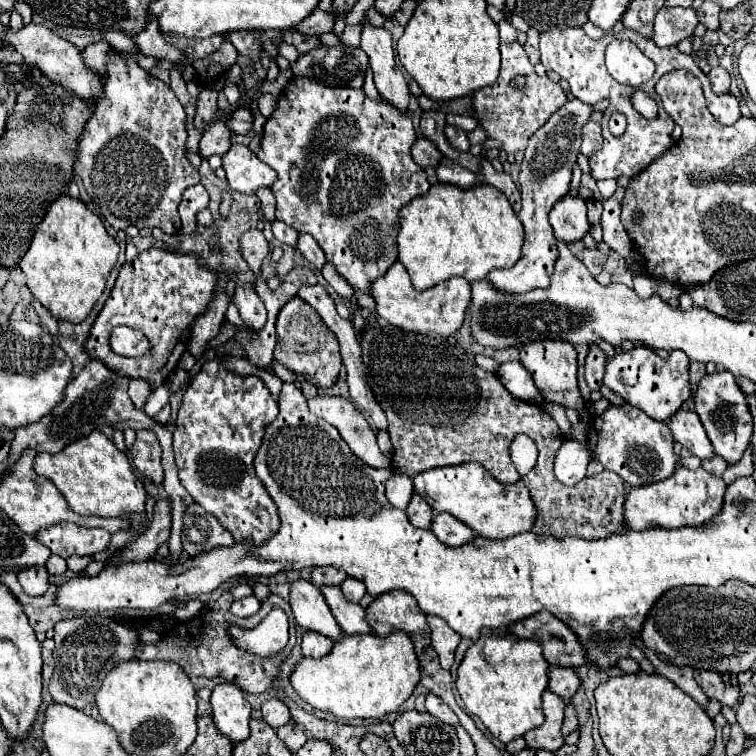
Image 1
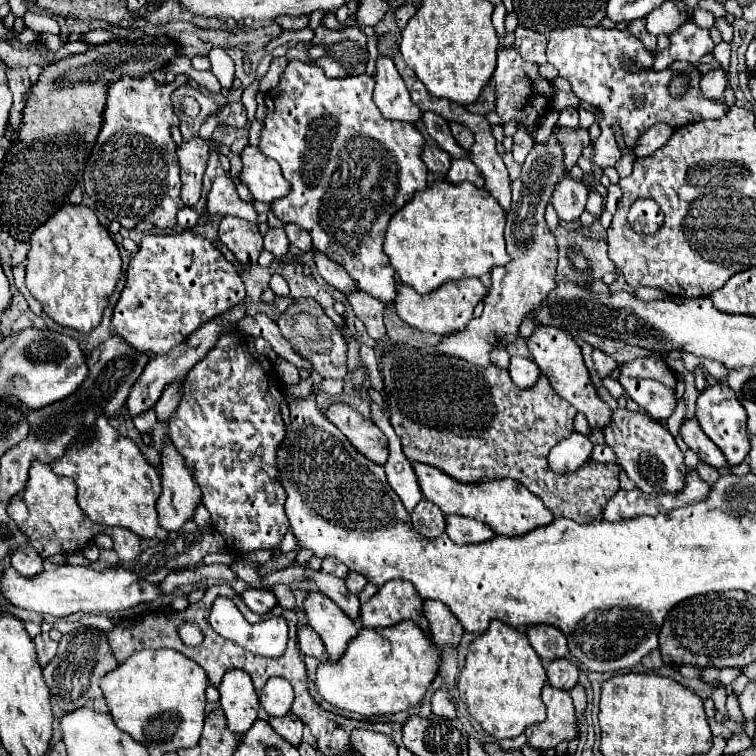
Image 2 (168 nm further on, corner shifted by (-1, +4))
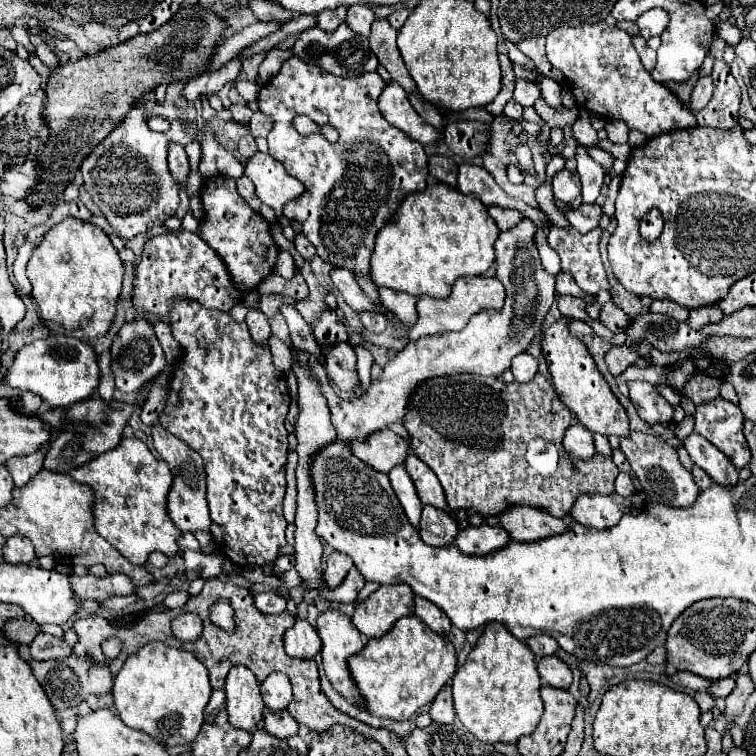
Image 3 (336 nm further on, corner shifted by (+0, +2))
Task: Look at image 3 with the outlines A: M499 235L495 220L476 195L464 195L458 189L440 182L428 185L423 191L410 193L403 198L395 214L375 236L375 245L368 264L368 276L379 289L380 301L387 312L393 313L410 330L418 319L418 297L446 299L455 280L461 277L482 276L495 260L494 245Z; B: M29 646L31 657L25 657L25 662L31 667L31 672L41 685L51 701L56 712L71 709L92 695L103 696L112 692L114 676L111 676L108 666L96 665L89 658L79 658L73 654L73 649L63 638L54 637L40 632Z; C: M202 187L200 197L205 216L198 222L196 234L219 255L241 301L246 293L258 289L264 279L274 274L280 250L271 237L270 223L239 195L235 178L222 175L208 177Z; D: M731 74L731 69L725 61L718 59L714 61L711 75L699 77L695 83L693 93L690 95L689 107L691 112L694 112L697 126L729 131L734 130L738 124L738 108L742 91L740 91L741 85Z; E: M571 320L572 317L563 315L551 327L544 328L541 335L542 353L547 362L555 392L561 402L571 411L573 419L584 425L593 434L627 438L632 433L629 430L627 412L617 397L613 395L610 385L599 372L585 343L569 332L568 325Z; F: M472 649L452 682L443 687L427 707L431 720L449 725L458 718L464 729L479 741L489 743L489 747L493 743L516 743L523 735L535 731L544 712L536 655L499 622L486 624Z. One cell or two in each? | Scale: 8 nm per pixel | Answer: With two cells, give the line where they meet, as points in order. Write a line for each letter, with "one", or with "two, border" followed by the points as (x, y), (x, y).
A: two, border (379, 289), (385, 286), (388, 289), (407, 292), (417, 298)
B: two, border (72, 654), (47, 660), (37, 660), (31, 657)
C: one
D: two, border (710, 76), (713, 85), (710, 99), (705, 106), (694, 112)
E: one
F: two, border (450, 684), (452, 701), (456, 717)

